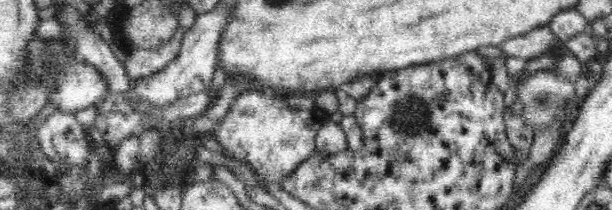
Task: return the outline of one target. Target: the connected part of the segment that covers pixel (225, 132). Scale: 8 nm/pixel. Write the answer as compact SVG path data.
M244 90L232 102L226 115L215 124L211 136L223 146L224 154L248 163L252 171L266 182L280 182L285 176L294 172L296 167L315 150L317 130L330 121L330 115L317 106L312 107L312 110L292 109L286 103L286 96L273 95L265 90Z

